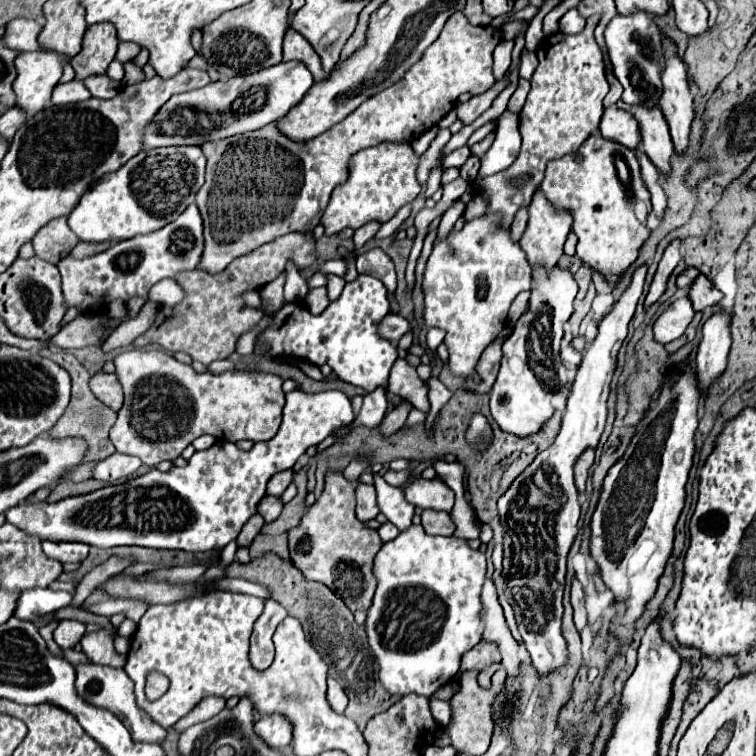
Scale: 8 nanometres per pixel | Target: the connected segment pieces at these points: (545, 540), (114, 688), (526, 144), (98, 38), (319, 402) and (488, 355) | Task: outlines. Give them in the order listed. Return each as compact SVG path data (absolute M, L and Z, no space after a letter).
M641 265L631 275L631 283L613 303L611 311L601 319L597 337L585 351L577 367L575 381L567 399L561 431L555 443L541 451L533 463L511 483L499 499L499 517L503 525L503 577L505 597L515 611L519 633L533 659L539 675L555 671L567 659L565 639L561 635L563 589L565 589L565 561L569 547L577 535L581 507L577 501L577 487L573 483L575 459L587 447L597 447L607 419L609 383L617 363L617 351L627 337L629 321L635 313L637 301L643 293L647 265Z
M79 665L77 667L77 681L75 681L75 689L79 693L79 697L83 701L87 701L93 707L99 709L107 709L111 713L115 713L123 725L129 729L133 741L139 743L163 743L167 737L167 731L161 729L159 725L153 725L153 721L149 721L149 717L145 717L133 701L133 681L129 681L127 673L123 669L115 669L115 667L107 667L107 665Z
M593 15L593 17L587 19L585 29L577 35L555 33L555 35L543 39L543 43L537 49L539 67L535 69L535 73L531 77L531 91L529 91L527 101L525 101L525 105L519 113L519 131L521 131L521 137L523 137L521 153L517 155L513 165L509 165L507 169L495 173L495 175L489 175L489 177L477 175L471 181L473 189L479 195L485 195L485 199L487 199L485 215L489 215L489 213L499 213L501 215L501 223L499 223L501 229L509 229L515 213L531 203L533 193L539 189L539 185L543 181L543 173L545 173L547 163L577 151L579 145L599 127L599 121L601 121L601 115L603 115L603 97L609 91L609 83L605 79L605 65L603 65L601 47L597 45L597 41L593 37L593 29L595 29L597 23L599 23L599 15Z
M109 21L89 25L83 35L83 49L71 59L75 69L75 79L85 79L89 75L103 75L107 65L115 59L117 53L117 33L115 25Z
M331 389L321 393L287 393L287 405L283 409L283 423L277 435L269 441L255 443L249 451L241 451L231 441L223 441L223 447L209 447L205 451L195 451L185 467L173 467L171 471L151 469L149 473L129 479L119 485L109 485L85 495L71 495L57 503L27 503L15 505L5 511L9 523L19 527L29 535L37 535L43 541L79 541L91 547L109 549L117 545L141 545L155 549L183 549L183 551L213 551L223 549L233 541L247 519L257 513L257 505L265 495L267 481L277 471L289 469L297 459L311 447L321 443L337 425L353 421L353 411L349 397L343 391Z
M495 339L487 349L485 353L481 355L481 361L477 365L477 371L481 375L481 383L473 383L469 379L467 383L467 389L471 391L477 391L477 393L489 393L495 379L497 379L497 373L499 373L499 365L501 365L501 357L503 357L503 351L501 351L501 345L503 345L505 339Z

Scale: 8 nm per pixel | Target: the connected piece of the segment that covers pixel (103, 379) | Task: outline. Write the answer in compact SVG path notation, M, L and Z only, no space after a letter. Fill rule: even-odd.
M97 371L91 381L89 381L91 391L97 395L97 399L105 405L109 405L111 409L119 411L123 405L123 391L121 391L121 383L117 381L115 373L105 373L105 371Z

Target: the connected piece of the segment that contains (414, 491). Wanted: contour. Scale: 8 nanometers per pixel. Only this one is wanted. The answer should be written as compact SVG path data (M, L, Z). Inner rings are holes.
M415 479L405 489L405 499L421 509L437 509L451 511L453 507L453 491L439 479Z

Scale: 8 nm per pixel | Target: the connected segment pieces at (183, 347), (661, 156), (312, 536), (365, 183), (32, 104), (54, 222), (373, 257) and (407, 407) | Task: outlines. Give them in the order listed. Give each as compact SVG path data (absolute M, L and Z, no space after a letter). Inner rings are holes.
M289 233L257 247L243 257L237 257L221 273L211 275L201 269L195 269L193 273L181 273L177 281L187 291L185 301L173 309L161 309L159 321L155 321L149 331L137 337L133 345L145 347L149 343L157 343L167 353L183 351L205 367L217 359L227 359L231 353L235 353L237 339L255 327L264 315L260 309L246 306L239 295L247 289L259 289L273 281L285 269L287 259L291 259L299 269L309 267L315 261L315 243L305 239L301 233ZM161 313L165 315L161 317Z
M622 100L617 101L617 106L633 113L633 117L639 123L641 149L655 163L655 167L667 175L669 173L669 161L673 157L673 141L671 141L663 111L659 107L647 109L645 105L628 105Z
M327 473L325 491L315 505L303 515L301 523L289 531L291 561L303 571L307 579L325 583L345 605L353 611L359 625L365 623L367 609L375 593L373 557L381 549L381 539L375 529L367 529L355 517L355 493L357 481L349 483L341 473Z
M381 143L377 147L359 151L353 155L349 167L349 179L333 189L331 201L323 213L321 223L325 225L327 235L335 235L345 227L359 229L367 221L389 221L403 205L411 203L421 187L415 179L417 169L417 155L413 153L411 145L405 143Z
M23 51L15 59L17 79L13 81L13 91L17 95L17 105L25 109L27 117L33 117L49 103L53 87L63 75L65 55L43 55L33 51Z
M67 217L51 219L49 225L41 227L33 237L35 255L53 265L57 265L63 257L67 257L73 245L77 245L77 237L67 225Z
M373 247L373 249L367 251L367 253L359 253L359 255L357 255L357 271L377 277L377 279L387 287L387 291L389 291L391 295L395 295L395 289L397 289L395 267L393 267L391 257L389 257L383 249Z
M402 400L401 404L395 409L386 415L383 418L383 421L379 425L379 432L384 438L389 437L394 432L401 429L406 422L406 419L413 409L413 406L406 400Z

